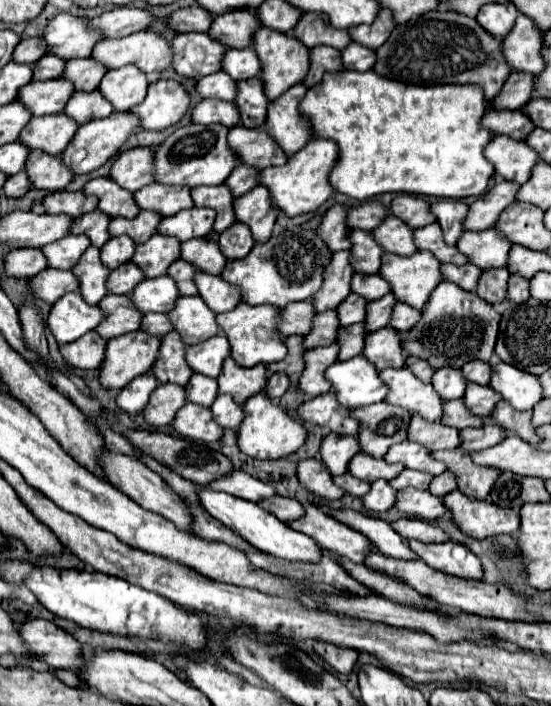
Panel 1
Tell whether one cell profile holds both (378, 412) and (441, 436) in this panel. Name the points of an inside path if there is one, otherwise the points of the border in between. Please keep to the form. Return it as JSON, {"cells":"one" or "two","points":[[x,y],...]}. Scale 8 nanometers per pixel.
{"cells":"two","points":[[408,440],[409,423],[410,420],[413,418],[414,414]]}

